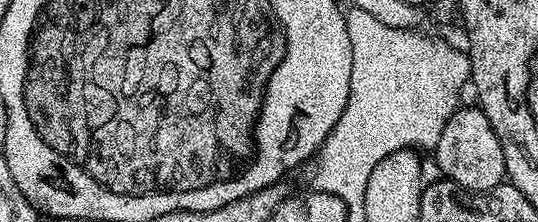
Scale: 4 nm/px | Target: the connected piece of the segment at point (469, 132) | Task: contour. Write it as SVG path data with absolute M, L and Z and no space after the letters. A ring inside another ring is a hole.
M471 106L457 107L450 121L446 121L446 129L442 129L442 137L438 137L434 155L443 178L454 181L463 191L489 191L506 179L502 147L498 145L494 129L490 129L490 121L486 121L486 113L482 113L479 106Z

